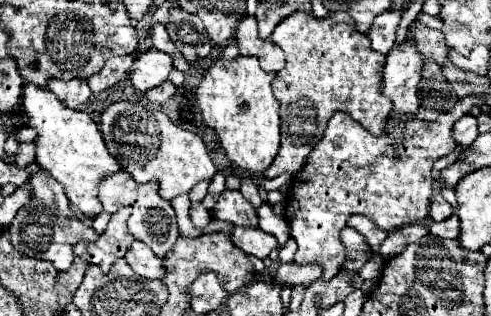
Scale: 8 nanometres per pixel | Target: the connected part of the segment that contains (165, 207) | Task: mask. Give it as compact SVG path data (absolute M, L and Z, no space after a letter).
M119 171L119 173L113 173L113 175L109 175L109 177L105 177L101 181L101 185L99 185L99 199L103 203L103 209L110 214L118 211L119 207L131 205L133 213L131 213L131 217L127 221L129 233L137 241L143 241L145 245L149 245L149 249L159 259L163 259L171 251L171 247L173 247L179 231L177 231L177 217L175 217L175 211L173 211L171 203L165 201L165 199L161 199L158 190L159 184L156 180L139 184L135 183L126 171Z

